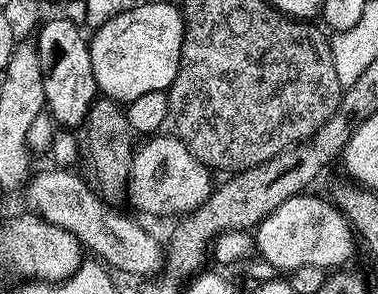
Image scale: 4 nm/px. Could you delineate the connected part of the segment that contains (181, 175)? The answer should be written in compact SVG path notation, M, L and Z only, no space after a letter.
M174 134L164 135L153 135L135 149L130 162L127 201L150 216L184 216L202 206L213 194L213 175L209 167L196 160L181 138Z

